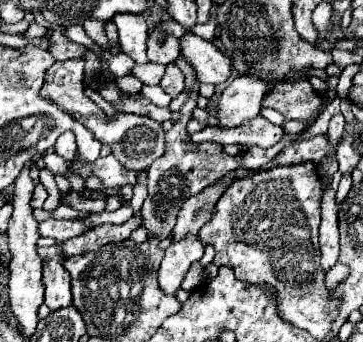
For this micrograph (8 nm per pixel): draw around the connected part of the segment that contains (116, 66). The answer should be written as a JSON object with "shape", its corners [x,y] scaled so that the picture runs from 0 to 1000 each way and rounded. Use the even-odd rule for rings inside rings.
{"shape":[[[284,143],[278,146],[311,222],[325,228],[361,213],[372,181],[353,161],[344,161],[339,152],[333,152],[314,164],[306,161],[300,149],[289,149]]]}

